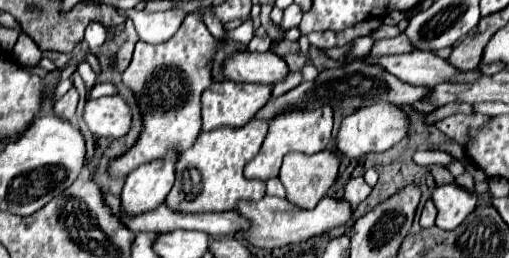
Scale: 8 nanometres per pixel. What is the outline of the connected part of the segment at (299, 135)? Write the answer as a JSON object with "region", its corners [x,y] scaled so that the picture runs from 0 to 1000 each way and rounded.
{"region":[[[619,415],[607,430],[564,430],[560,446],[548,446],[528,484],[528,516],[525,516],[505,609],[481,640],[481,686],[513,694],[513,702],[544,686],[552,624],[564,593],[572,593],[572,585],[611,593],[611,585],[642,578],[642,554],[650,539],[650,500],[654,500],[654,422],[650,415]]]}

